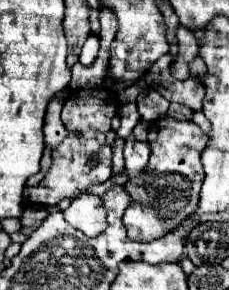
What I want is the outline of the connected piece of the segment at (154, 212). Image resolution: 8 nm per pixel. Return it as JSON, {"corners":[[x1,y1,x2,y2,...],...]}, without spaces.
{"corners":[[161,117,149,127,151,159,145,173,125,183,135,205,123,215,123,225,131,241,153,241,177,227,187,215,191,215,199,201,199,189,205,179,201,153,205,149,205,133,193,121,177,121,173,117]]}

